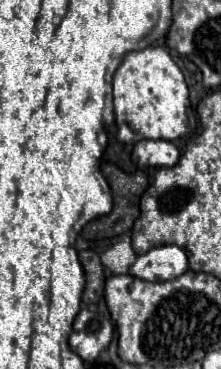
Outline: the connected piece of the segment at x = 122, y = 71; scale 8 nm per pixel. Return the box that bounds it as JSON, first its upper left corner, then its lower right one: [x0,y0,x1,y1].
[112,47,190,143]

